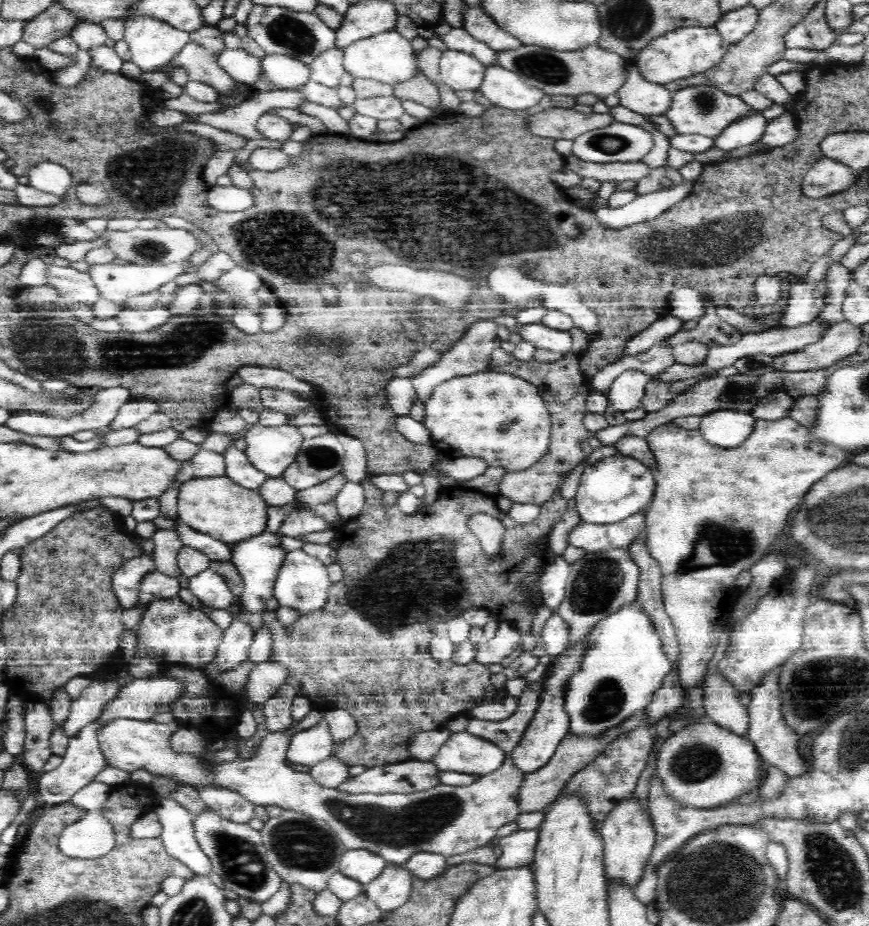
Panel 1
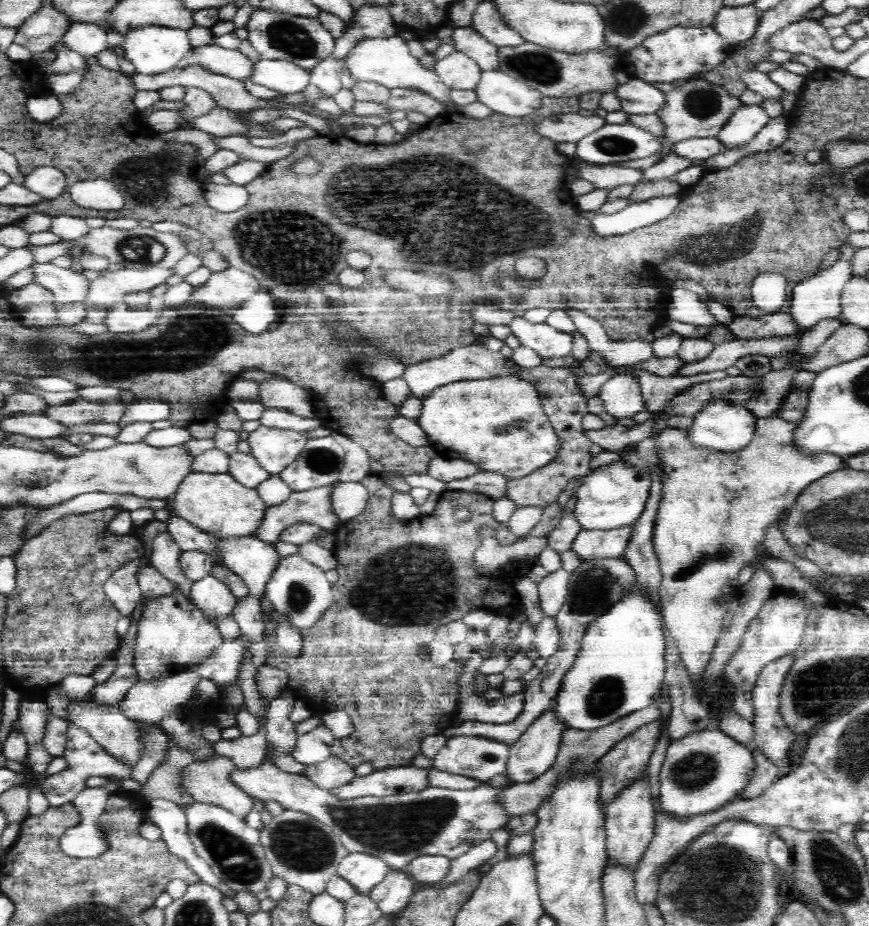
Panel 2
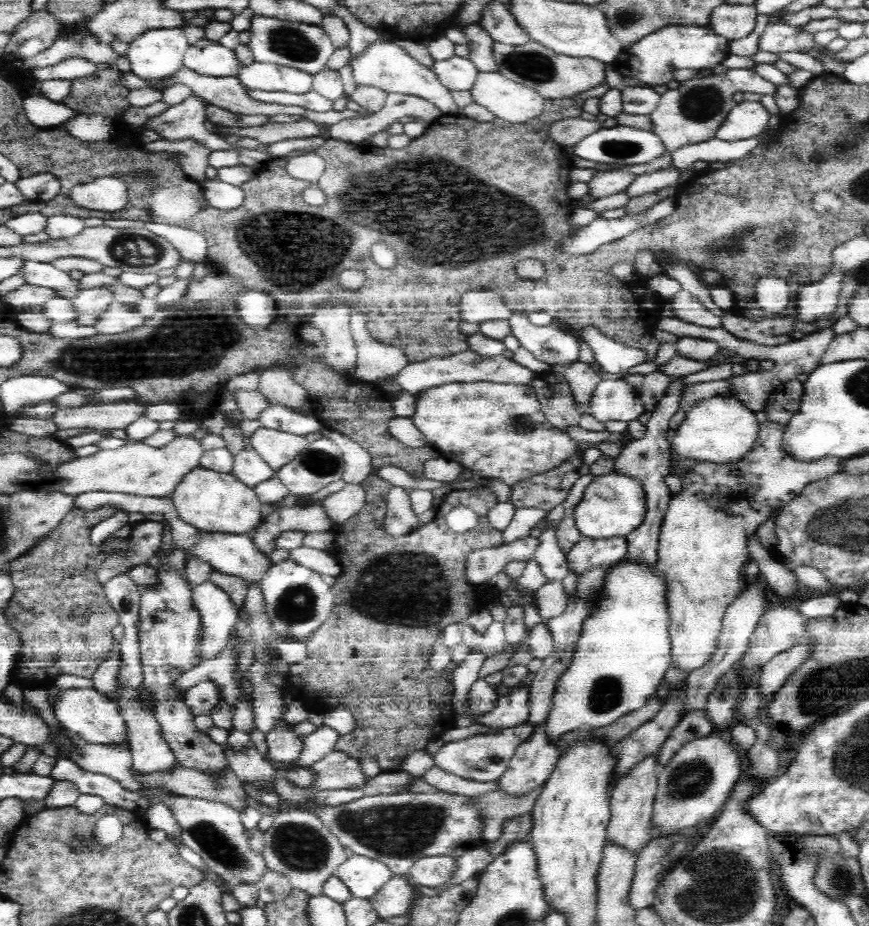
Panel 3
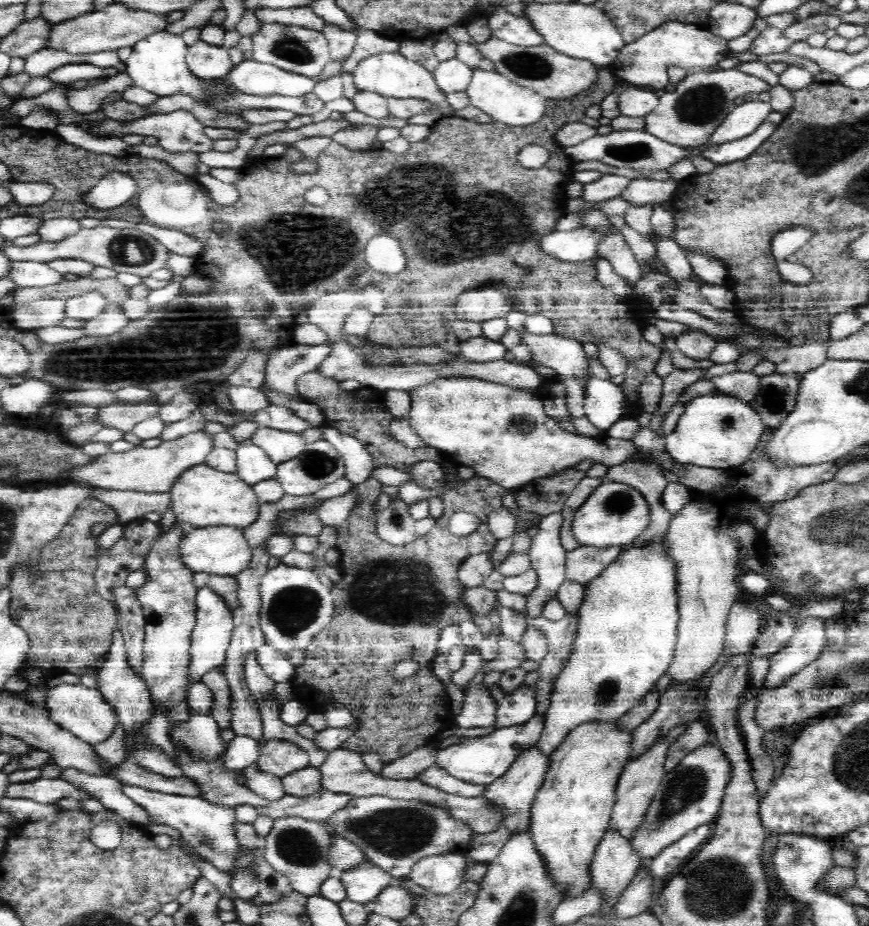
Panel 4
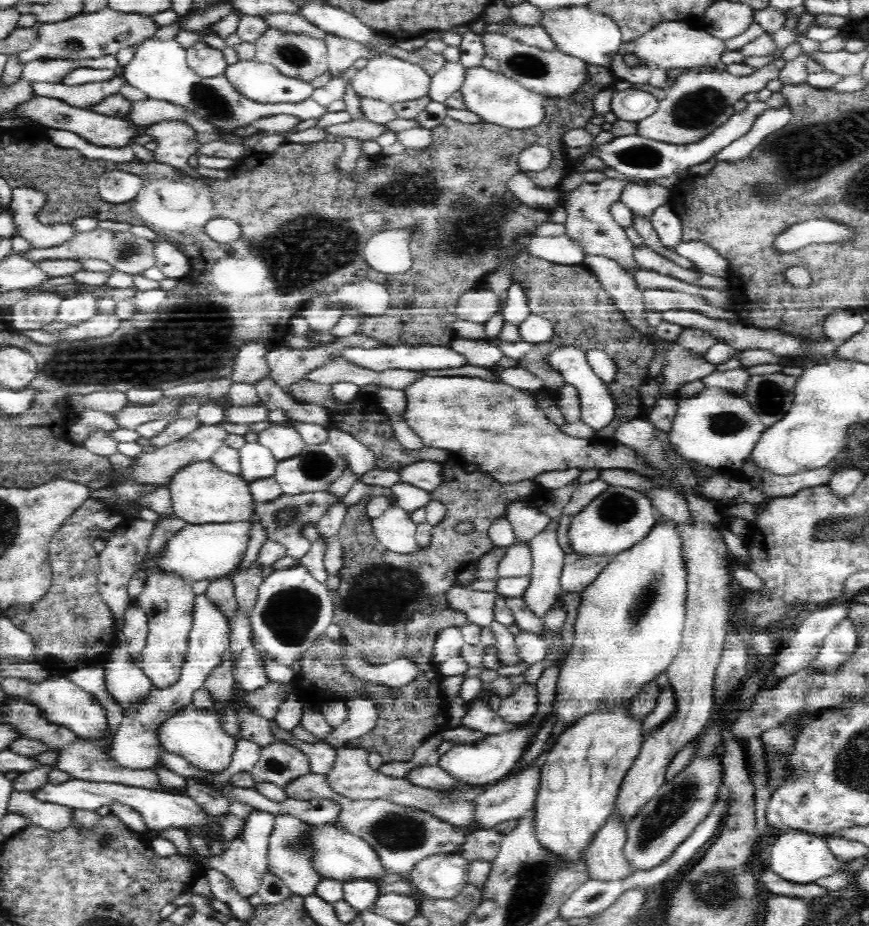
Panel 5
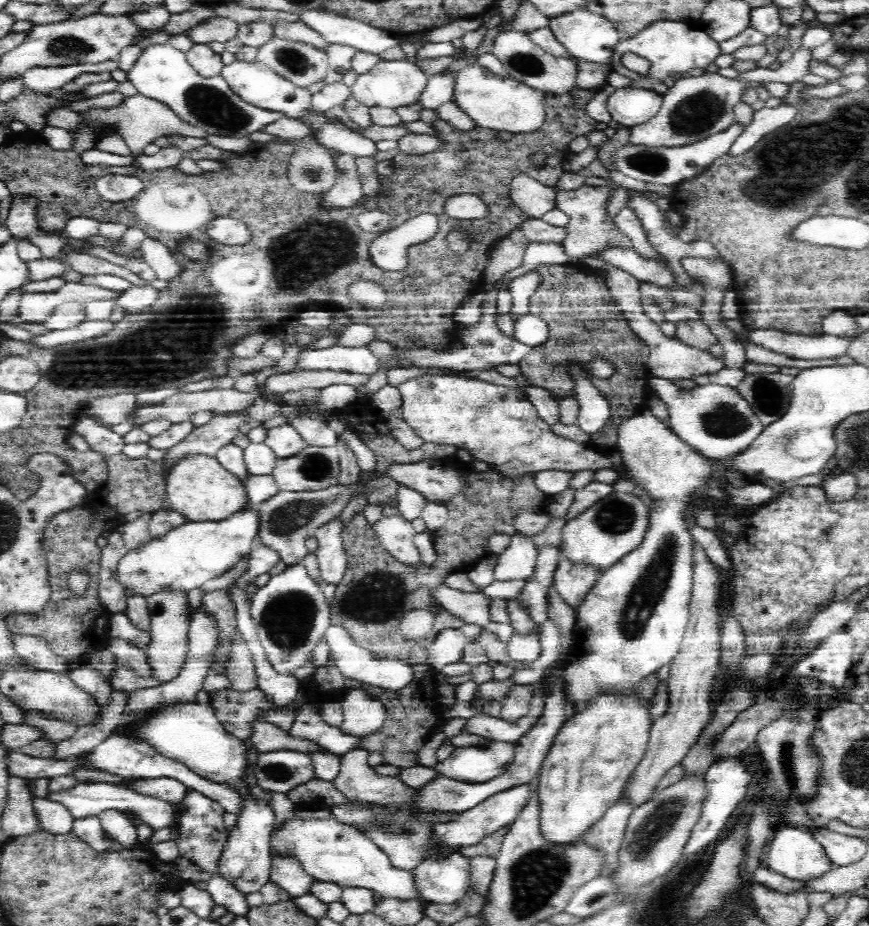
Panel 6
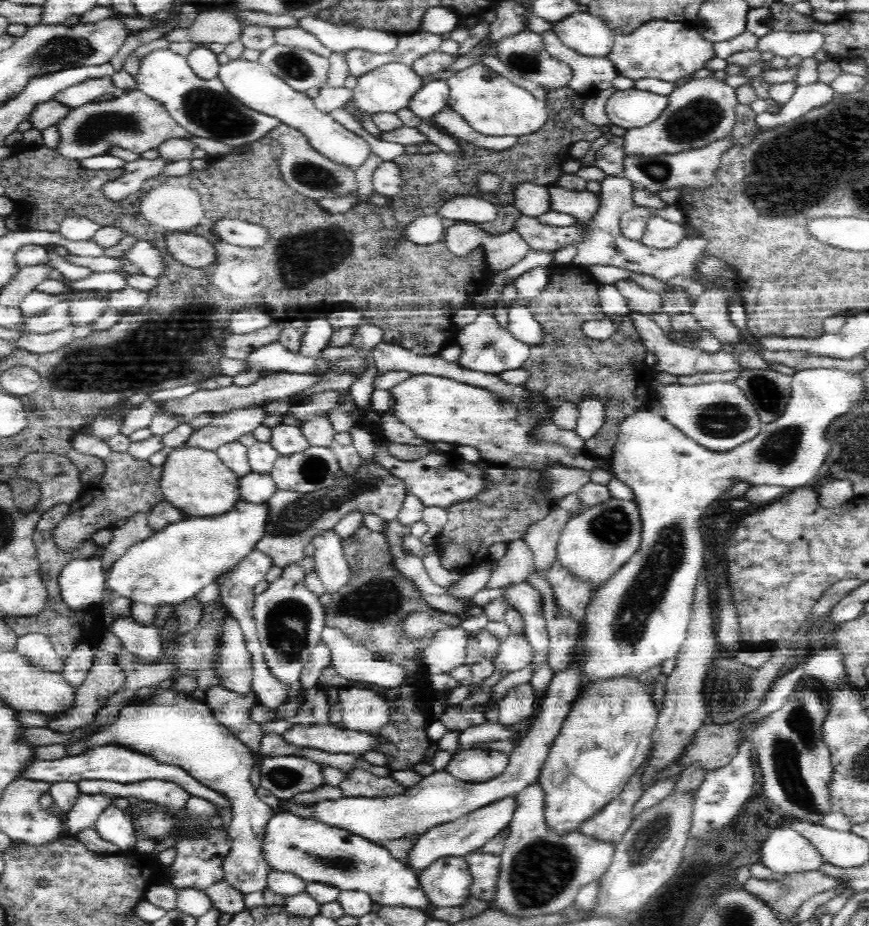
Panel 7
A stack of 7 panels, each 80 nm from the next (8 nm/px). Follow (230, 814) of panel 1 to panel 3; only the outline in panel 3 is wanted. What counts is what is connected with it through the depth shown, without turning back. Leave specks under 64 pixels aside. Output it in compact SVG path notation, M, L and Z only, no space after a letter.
M226 764L222 766L220 770L216 772L206 772L205 770L200 770L199 768L188 768L182 767L181 769L175 770L173 773L152 773L147 777L144 775L140 777L138 773L135 773L136 780L141 782L143 786L148 786L148 784L165 784L167 788L177 792L178 794L183 794L188 798L196 798L200 800L208 800L210 802L220 802L241 814L244 814L244 811L251 806L250 797L244 790L242 785L242 780L236 776L236 773L233 771L233 768Z

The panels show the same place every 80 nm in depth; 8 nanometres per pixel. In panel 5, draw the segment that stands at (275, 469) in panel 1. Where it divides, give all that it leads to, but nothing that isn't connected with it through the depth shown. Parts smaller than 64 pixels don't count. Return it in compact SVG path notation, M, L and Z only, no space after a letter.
M270 426L264 429L258 434L256 442L264 446L277 462L299 456L308 446L302 441L298 430L284 426Z

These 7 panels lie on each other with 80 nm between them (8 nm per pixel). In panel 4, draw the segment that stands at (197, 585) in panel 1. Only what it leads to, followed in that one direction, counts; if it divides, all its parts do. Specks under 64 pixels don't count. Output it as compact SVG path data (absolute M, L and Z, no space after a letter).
M208 584L197 588L194 600L197 608L197 623L192 633L189 678L196 678L196 674L204 674L212 666L224 662L225 652L235 627L233 609L228 606L226 599L212 590Z

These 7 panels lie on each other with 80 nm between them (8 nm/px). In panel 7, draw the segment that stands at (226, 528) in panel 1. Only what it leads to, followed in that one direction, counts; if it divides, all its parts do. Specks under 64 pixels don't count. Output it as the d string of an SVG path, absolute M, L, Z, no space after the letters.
M175 448L163 466L160 487L166 503L178 508L186 517L219 517L232 512L243 501L239 477L214 452Z

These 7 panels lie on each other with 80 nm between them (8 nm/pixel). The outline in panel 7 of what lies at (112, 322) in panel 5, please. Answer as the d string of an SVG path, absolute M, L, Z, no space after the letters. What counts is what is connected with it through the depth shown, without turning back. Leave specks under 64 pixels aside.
M82 324L82 326L70 325L62 330L54 332L25 332L15 341L15 346L21 346L30 352L52 352L62 348L65 344L76 339L89 337L94 331L101 330L95 324Z

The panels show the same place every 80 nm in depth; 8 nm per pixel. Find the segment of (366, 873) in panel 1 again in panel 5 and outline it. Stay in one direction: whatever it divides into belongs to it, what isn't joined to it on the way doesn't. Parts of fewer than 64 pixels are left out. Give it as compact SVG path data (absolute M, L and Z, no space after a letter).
M356 876L343 881L344 900L354 909L366 910L378 898L380 886L383 884L381 876Z

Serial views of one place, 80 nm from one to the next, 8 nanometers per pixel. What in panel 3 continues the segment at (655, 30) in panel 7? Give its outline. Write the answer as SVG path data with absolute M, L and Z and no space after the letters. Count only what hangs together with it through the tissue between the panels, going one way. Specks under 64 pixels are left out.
M668 26L645 36L631 47L625 47L610 66L626 78L634 78L647 85L674 84L678 70L704 70L716 68L731 54L730 41L720 36L710 26Z

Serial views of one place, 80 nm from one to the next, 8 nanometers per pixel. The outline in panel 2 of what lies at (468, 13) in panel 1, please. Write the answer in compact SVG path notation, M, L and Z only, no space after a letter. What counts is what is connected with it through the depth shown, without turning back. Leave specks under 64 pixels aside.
M480 3L474 10L471 28L498 48L520 46L524 39L512 32L495 12L492 3Z

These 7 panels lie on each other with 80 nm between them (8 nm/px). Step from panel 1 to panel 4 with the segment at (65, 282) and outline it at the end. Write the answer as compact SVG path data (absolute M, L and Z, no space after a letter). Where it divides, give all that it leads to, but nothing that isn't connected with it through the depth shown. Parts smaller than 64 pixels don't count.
M13 262L12 272L9 274L10 278L16 281L16 286L50 286L63 283L64 274L51 269L47 263L44 262Z

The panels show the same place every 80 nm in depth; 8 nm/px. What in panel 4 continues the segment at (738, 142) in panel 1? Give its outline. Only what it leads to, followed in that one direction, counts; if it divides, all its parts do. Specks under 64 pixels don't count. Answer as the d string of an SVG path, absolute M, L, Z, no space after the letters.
M760 100L735 105L732 112L714 131L709 142L730 142L744 138L756 132L771 112L771 104Z

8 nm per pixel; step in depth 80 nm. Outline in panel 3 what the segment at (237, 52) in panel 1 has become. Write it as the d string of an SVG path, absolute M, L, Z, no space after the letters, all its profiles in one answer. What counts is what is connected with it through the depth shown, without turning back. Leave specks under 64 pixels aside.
M208 39L190 45L184 53L182 64L210 76L238 76L246 66L234 50Z

